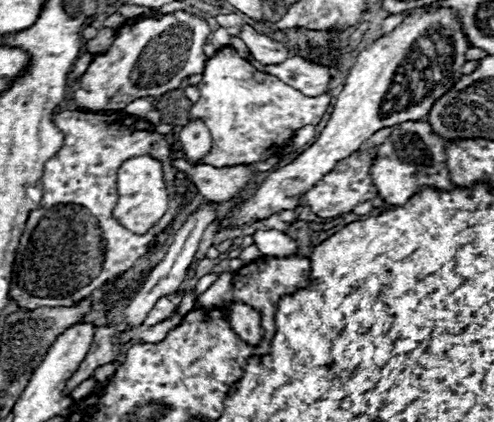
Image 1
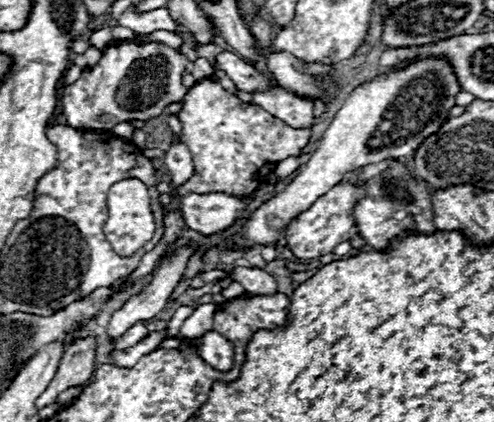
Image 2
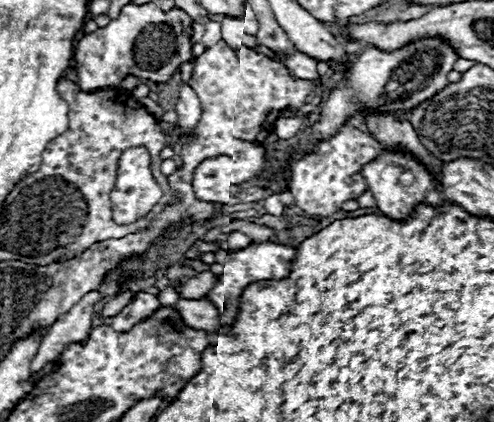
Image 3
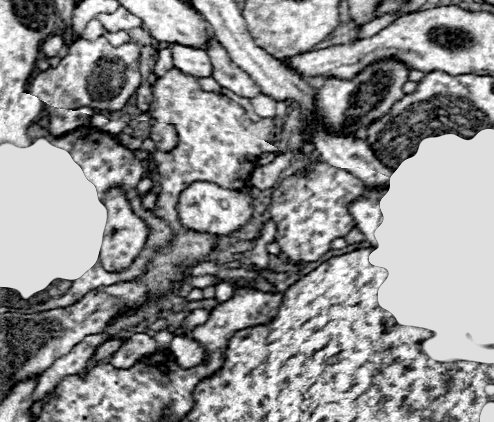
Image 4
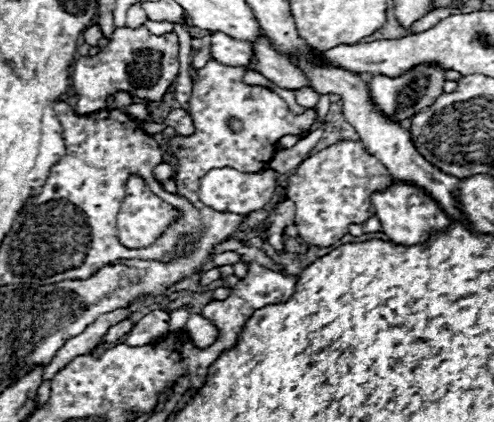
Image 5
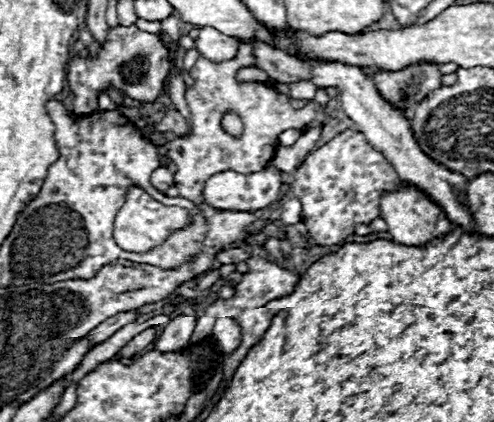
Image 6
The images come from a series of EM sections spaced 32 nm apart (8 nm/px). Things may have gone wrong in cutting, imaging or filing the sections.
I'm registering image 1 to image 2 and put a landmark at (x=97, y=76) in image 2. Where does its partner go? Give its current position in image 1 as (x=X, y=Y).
(x=111, y=59)

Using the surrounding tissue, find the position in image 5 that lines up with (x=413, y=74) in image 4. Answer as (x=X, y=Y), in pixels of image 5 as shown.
(x=456, y=75)

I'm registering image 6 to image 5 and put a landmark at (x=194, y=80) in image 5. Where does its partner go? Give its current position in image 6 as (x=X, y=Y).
(x=187, y=77)

